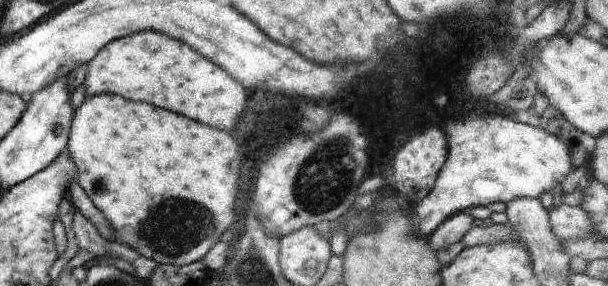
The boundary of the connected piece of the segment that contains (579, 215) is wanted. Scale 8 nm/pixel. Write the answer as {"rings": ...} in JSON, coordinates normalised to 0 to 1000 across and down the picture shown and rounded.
{"rings":[[[921,710],[905,724],[900,741],[905,801],[923,843],[941,843],[952,818],[974,818],[970,766],[954,720]]]}

